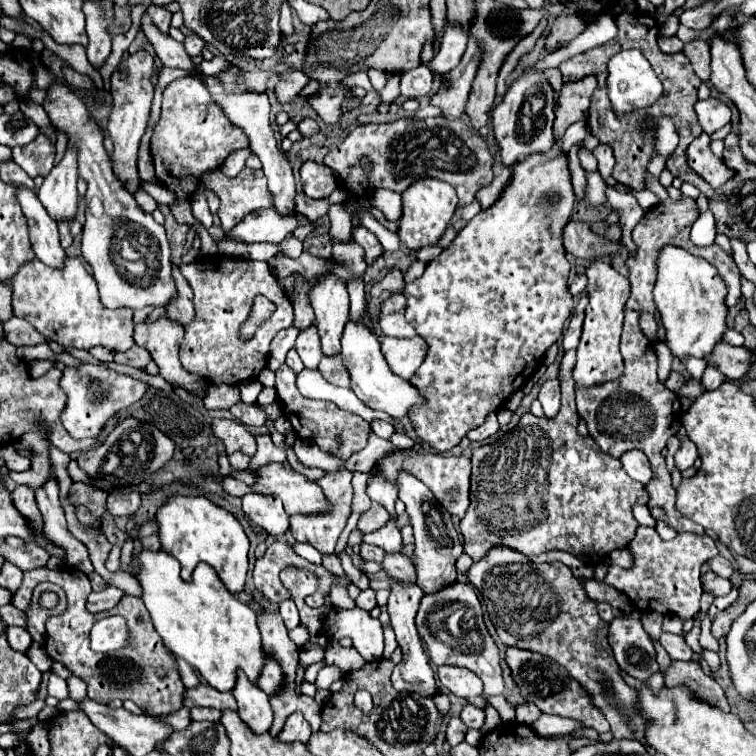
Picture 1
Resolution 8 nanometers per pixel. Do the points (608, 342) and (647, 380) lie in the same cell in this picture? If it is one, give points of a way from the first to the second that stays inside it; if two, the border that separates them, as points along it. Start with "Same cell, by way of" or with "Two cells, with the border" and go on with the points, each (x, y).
Two cells, with the border (575, 384), (590, 386), (613, 381), (620, 377), (621, 372), (623, 372), (623, 357), (619, 346), (626, 309)

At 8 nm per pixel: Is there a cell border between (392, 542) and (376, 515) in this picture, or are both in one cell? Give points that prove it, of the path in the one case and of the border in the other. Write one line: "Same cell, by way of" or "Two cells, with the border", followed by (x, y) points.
Two cells, with the border (365, 534), (371, 533), (372, 531), (375, 531), (376, 529), (383, 527), (386, 524), (386, 521), (389, 519), (390, 515)

